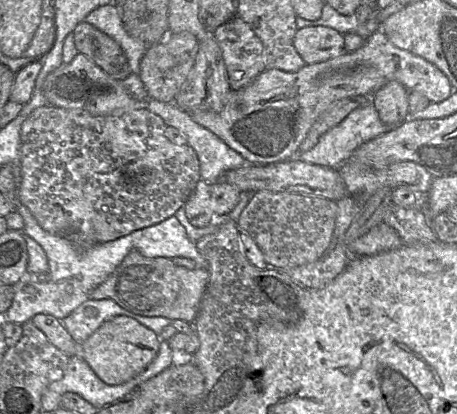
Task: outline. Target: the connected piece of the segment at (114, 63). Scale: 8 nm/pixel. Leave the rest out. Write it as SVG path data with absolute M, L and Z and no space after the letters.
M81 22L72 32L76 49L117 80L128 77L130 71L120 45L93 25Z

